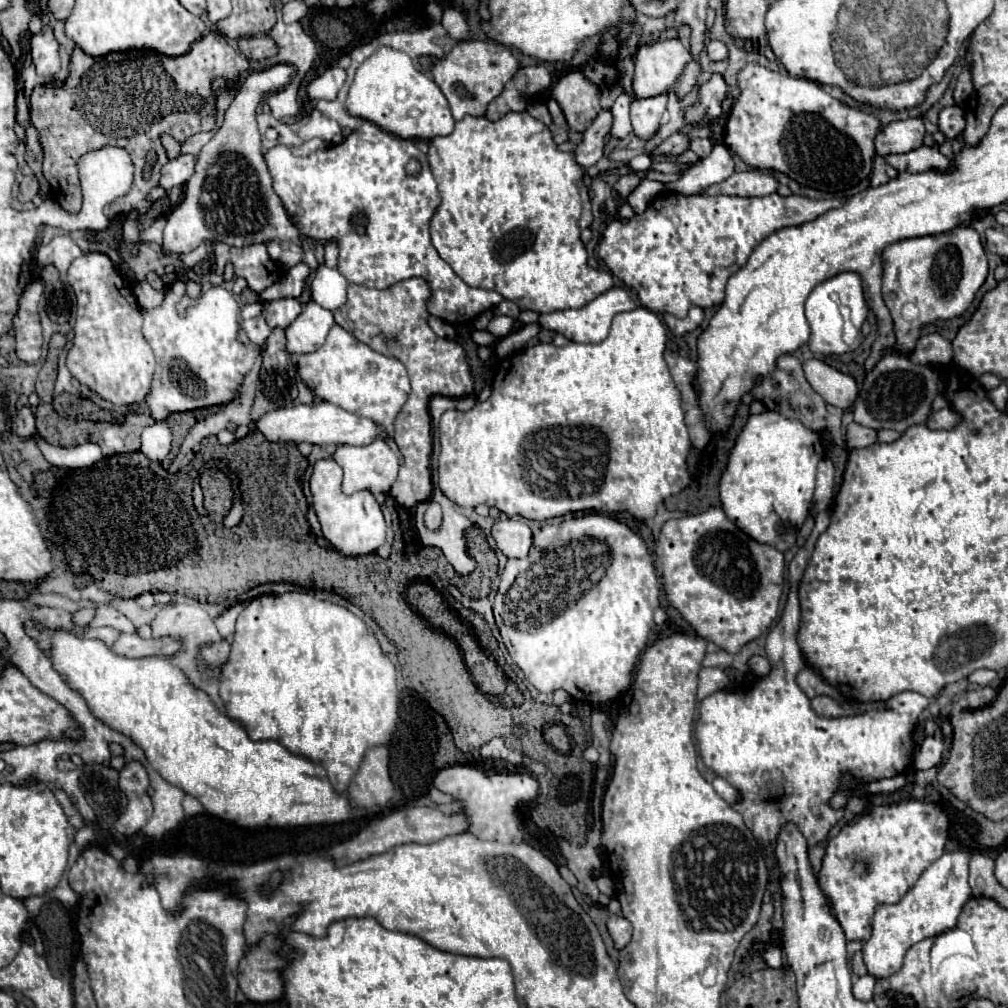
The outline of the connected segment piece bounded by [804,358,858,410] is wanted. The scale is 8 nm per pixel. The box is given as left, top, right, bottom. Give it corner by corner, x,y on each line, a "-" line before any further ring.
806,360
804,362
804,374
810,386
832,406
836,408
850,408
858,396
856,380
848,374
842,374
828,366
822,360

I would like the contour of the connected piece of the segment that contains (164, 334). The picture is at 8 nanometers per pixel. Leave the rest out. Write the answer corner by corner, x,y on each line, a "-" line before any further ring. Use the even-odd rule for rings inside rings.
176,280
166,290
166,300
158,308
142,311
142,334
156,356
154,382
150,386
150,394
146,396
146,404
154,420
164,420
166,414
172,412
222,406
236,400
240,396
244,378
260,354
260,348
242,344
238,340
240,306
236,304
232,292
220,286
204,292
196,306
186,308
184,316
180,316
172,326
170,312
176,310
176,304
186,294
184,290
184,282
-
182,358
186,358
186,362
182,362
-
196,384
200,384
200,388

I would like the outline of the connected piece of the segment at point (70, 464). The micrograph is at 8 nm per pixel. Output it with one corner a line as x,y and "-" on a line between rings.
34,438
34,442
40,446
44,458
48,462
52,462
54,466
60,468
84,468
84,466
92,466
94,462
98,462
104,454
102,448
98,444
80,444
74,448
58,448
58,446
50,446
46,440
42,438

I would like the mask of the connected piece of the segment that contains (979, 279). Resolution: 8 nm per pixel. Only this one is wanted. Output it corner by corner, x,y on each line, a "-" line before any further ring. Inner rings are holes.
958,226
936,236
894,242
882,252
882,264
882,298
896,324
896,350
904,354
912,352
916,346
922,326
934,324
936,320
952,320
962,316
974,302
976,292
988,276
988,260
980,236
968,226
-
906,302
918,306
920,318
916,322
902,318
900,310

